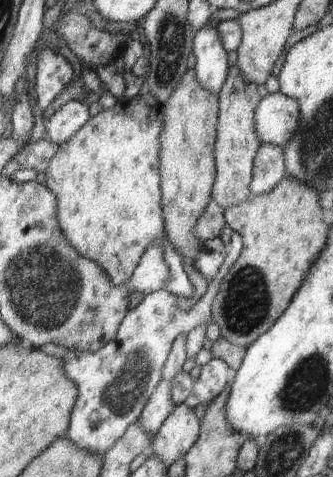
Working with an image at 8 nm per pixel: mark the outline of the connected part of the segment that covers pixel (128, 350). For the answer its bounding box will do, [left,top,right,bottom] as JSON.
[38,232,243,455]

